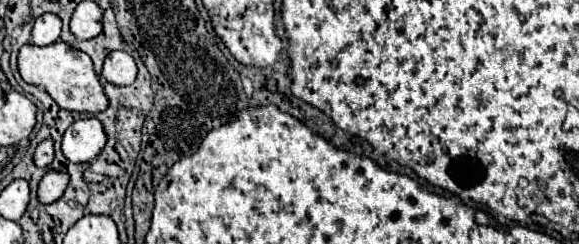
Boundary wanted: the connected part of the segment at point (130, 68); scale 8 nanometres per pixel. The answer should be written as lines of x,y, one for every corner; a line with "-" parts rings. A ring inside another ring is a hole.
115,50
105,58
101,74
113,86
129,86
137,76
137,66
127,52

